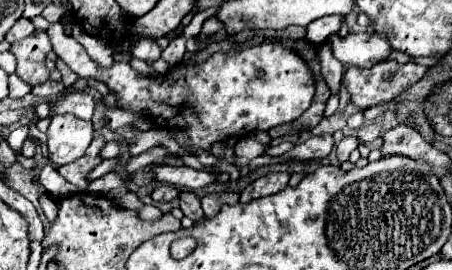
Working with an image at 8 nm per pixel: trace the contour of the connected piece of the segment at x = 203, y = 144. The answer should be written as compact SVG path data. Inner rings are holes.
M53 22L47 28L47 34L53 44L53 52L81 78L97 78L107 88L111 88L117 98L119 98L119 108L123 110L133 110L151 116L159 126L177 126L183 128L191 140L193 148L205 148L213 142L223 140L223 136L235 136L241 138L253 130L269 130L273 126L279 126L283 122L293 122L303 114L315 94L315 84L309 66L291 50L279 46L279 44L261 44L255 48L245 48L245 50L231 50L231 52L217 52L213 54L205 64L199 66L177 66L171 74L167 74L163 80L153 80L147 78L139 72L135 72L129 64L125 62L115 62L111 68L101 70L85 52L85 48L69 34L65 34L61 22ZM263 70L263 76L257 76L257 72Z

